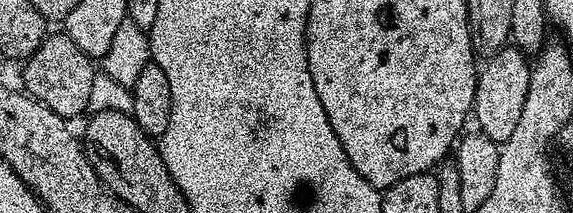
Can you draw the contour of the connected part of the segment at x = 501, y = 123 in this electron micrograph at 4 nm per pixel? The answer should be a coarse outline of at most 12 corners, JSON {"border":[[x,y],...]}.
{"border":[[512,46],[480,65],[471,116],[498,146],[511,138],[531,82]]}

